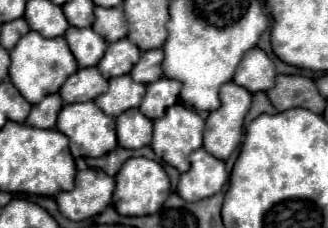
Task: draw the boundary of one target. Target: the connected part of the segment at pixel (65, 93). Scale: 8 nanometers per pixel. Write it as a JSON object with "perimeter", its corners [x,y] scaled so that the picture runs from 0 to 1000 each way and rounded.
{"perimeter":[[[259,294],[204,338],[180,417],[198,452],[284,443],[296,417],[320,408],[326,346],[302,320],[296,294]]]}

